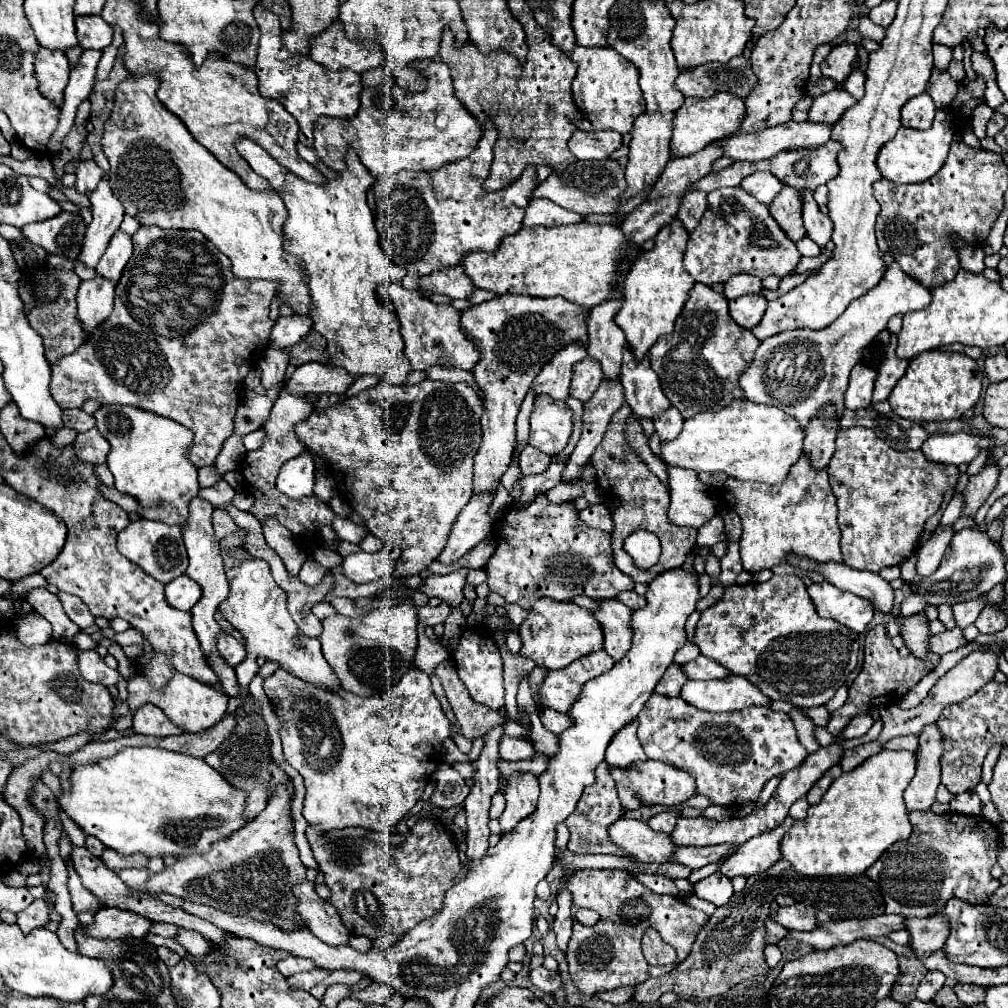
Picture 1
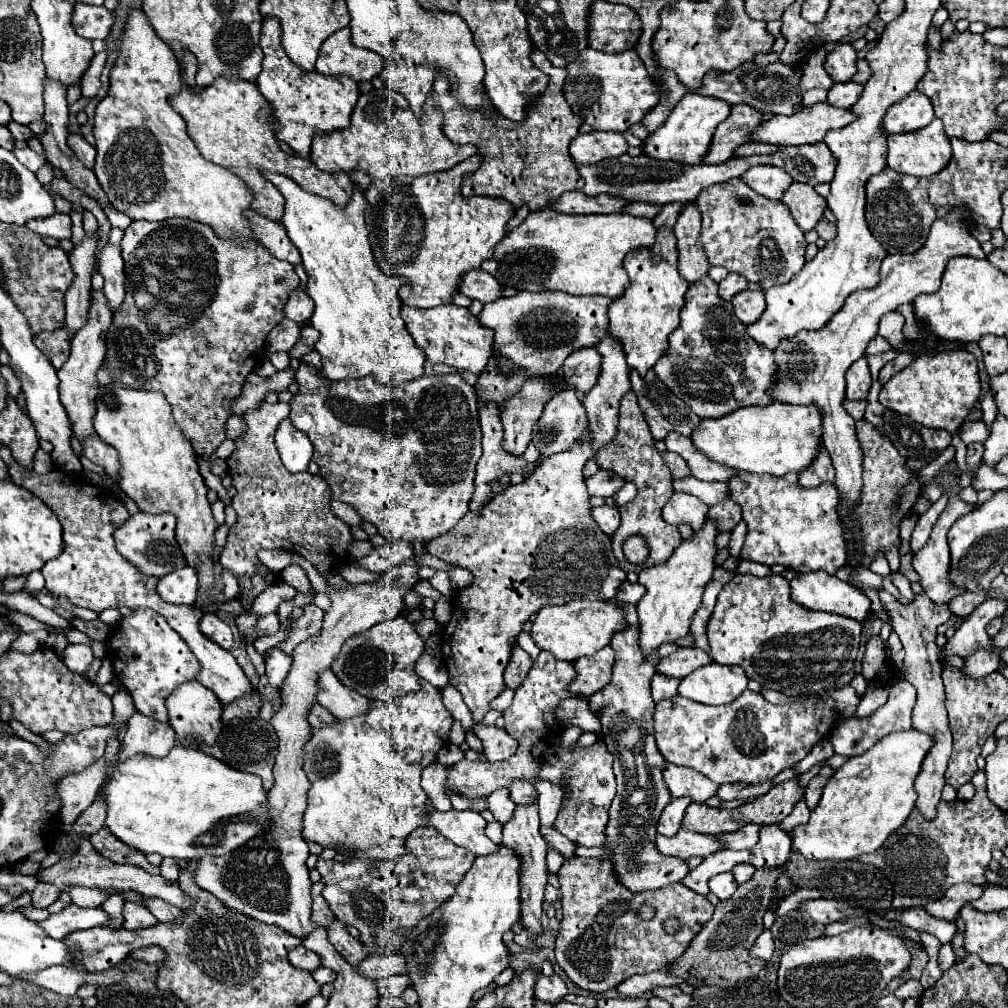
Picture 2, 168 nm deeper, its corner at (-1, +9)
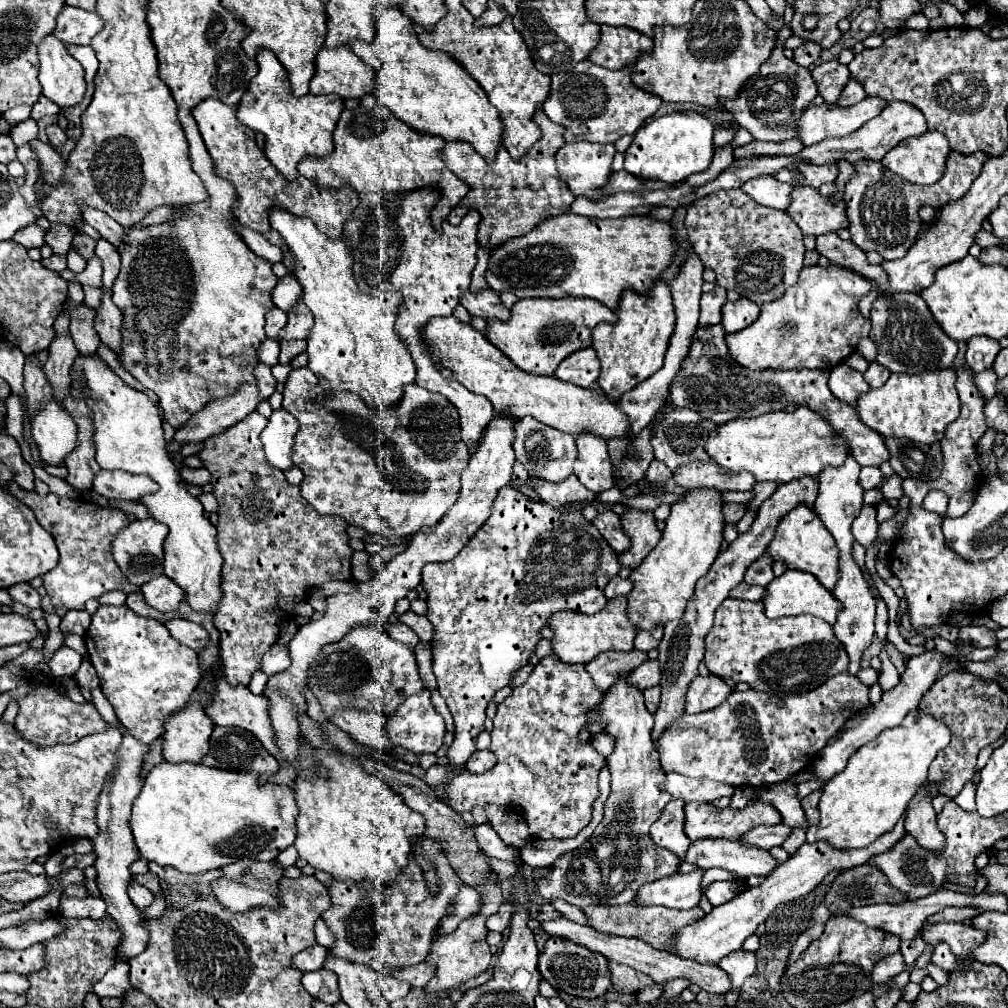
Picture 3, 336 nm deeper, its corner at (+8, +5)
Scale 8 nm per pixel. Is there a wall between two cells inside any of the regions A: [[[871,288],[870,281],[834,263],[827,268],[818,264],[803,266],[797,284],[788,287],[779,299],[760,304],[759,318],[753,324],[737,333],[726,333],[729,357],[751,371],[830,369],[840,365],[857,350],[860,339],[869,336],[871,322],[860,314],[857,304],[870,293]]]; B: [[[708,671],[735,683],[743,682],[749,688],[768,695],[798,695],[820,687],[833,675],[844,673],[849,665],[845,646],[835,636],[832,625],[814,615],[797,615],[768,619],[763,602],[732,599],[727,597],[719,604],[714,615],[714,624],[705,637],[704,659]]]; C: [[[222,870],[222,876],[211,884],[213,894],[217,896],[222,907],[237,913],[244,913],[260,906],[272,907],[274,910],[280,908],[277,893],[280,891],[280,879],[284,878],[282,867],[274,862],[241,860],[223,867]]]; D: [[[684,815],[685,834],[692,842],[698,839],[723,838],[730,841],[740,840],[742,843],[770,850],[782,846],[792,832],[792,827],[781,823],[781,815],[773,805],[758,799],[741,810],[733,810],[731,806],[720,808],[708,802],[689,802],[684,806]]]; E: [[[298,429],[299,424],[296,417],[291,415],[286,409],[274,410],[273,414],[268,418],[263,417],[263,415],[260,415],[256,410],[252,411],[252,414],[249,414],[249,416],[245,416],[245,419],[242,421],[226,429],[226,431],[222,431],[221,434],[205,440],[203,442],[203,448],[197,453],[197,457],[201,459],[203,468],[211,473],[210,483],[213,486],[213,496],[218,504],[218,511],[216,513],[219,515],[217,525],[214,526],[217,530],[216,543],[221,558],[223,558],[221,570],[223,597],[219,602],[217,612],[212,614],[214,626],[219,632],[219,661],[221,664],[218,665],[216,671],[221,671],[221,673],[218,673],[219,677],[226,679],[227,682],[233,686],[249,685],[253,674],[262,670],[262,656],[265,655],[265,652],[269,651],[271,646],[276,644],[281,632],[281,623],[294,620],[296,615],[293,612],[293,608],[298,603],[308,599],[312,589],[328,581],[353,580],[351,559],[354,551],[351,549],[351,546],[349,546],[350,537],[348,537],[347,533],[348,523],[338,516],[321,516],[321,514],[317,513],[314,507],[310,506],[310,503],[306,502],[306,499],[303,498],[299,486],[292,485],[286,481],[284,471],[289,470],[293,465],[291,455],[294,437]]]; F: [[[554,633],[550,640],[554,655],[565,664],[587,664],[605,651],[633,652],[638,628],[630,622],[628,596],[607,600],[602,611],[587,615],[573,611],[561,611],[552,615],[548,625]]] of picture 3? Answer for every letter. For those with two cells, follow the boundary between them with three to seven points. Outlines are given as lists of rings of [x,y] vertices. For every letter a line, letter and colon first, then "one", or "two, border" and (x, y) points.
A: one
B: one
C: one
D: two, border (780, 823), (755, 826), (748, 830), (740, 839)
E: two, border (268, 418), (260, 431), (260, 443), (265, 457), (283, 471)
F: one

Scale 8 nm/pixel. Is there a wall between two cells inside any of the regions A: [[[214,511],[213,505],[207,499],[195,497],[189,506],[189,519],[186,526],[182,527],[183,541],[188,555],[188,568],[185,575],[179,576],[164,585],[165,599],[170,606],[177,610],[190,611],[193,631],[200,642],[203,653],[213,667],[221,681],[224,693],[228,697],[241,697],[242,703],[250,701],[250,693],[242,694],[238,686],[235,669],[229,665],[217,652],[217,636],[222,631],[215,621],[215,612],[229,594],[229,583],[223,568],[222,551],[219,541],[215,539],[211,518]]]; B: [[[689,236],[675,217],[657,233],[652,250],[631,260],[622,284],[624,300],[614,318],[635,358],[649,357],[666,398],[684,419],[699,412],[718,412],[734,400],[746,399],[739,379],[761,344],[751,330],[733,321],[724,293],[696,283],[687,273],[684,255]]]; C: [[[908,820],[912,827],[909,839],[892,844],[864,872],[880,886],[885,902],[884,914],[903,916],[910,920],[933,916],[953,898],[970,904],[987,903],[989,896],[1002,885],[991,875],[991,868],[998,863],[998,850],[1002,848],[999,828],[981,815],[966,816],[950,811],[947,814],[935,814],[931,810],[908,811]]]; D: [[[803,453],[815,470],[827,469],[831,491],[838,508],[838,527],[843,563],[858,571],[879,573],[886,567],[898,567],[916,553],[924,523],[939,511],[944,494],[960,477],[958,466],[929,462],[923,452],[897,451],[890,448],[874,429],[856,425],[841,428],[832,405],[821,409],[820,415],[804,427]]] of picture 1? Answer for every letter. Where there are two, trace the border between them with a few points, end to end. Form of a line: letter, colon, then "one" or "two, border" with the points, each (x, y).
A: two, border (185, 575), (191, 578), (201, 590), (199, 599), (190, 611)
B: two, border (696, 283), (689, 291), (674, 322), (673, 331), (661, 335), (649, 348), (648, 356)
C: one
D: two, border (839, 428), (835, 437), (835, 449), (828, 461), (827, 468)

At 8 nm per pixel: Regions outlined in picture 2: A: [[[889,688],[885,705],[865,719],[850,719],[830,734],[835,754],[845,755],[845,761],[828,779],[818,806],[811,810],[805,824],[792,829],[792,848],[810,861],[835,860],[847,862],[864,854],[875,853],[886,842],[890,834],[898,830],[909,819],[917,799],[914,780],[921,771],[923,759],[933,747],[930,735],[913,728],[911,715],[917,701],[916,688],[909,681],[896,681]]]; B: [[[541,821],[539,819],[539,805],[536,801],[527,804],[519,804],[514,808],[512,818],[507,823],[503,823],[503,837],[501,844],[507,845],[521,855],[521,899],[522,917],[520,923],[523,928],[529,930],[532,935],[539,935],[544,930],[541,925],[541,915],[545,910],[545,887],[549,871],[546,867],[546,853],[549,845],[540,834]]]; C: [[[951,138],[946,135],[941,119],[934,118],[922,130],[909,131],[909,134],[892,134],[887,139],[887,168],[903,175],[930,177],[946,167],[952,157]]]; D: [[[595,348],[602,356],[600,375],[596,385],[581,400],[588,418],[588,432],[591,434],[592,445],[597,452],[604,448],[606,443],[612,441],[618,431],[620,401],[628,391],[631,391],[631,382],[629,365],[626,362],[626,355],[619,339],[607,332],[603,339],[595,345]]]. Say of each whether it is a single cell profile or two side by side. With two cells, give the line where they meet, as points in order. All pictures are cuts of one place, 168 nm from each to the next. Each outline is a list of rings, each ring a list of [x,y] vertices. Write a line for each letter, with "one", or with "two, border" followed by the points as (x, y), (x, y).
A: two, border (913, 728), (893, 731), (880, 738), (862, 754), (848, 758)
B: one
C: one
D: one

